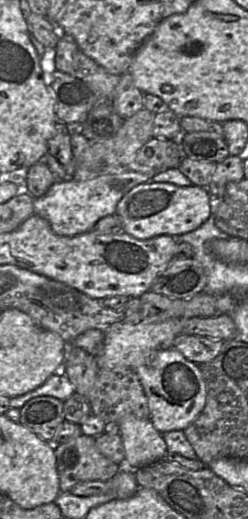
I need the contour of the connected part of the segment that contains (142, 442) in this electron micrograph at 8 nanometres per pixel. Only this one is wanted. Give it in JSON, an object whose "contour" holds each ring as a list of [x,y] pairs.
{"contour":[[[128,414],[118,421],[125,449],[125,461],[139,468],[164,459],[168,453],[162,434],[150,419]]]}

